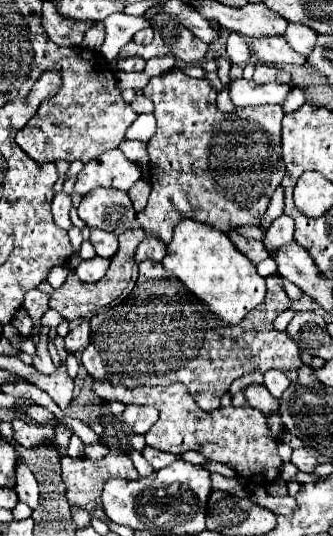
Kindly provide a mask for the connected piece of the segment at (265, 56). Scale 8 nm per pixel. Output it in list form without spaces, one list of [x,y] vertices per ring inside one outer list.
[[[255,37],[251,39],[253,57],[257,61],[283,69],[285,65],[303,65],[305,57],[295,55],[289,43],[283,37]]]

